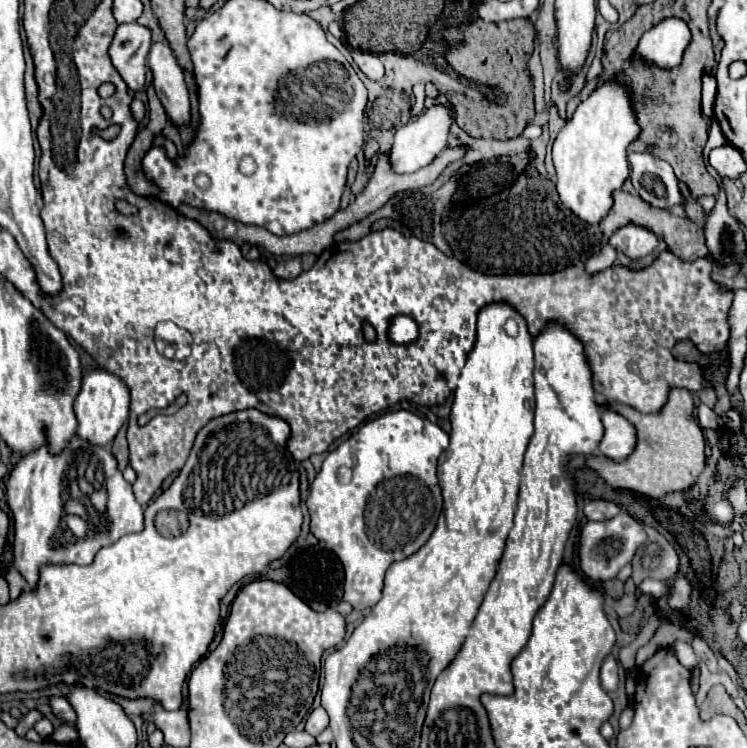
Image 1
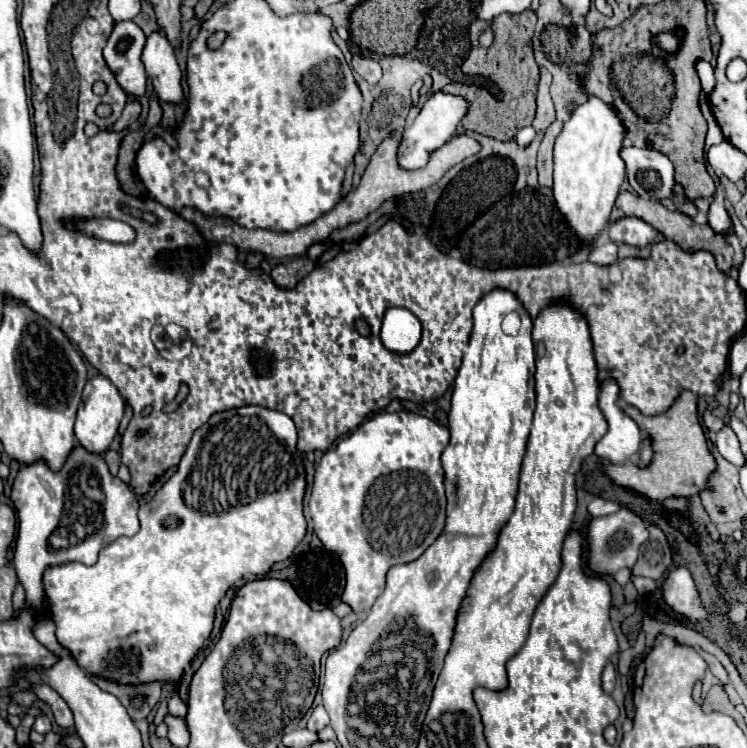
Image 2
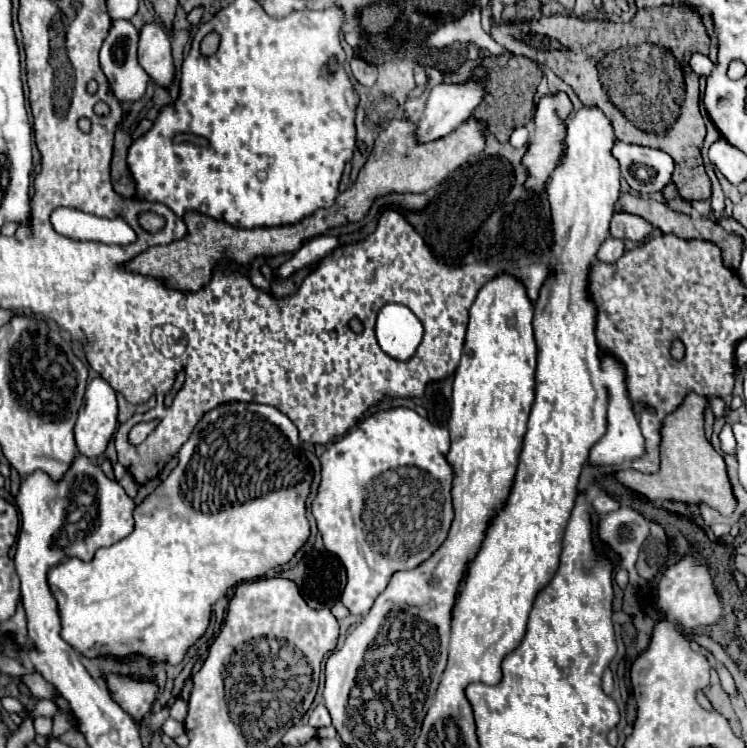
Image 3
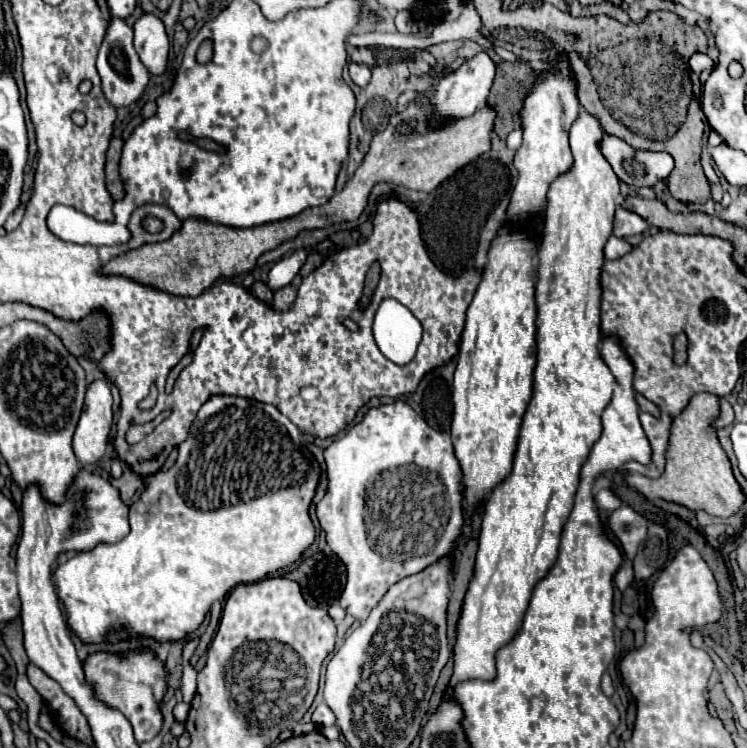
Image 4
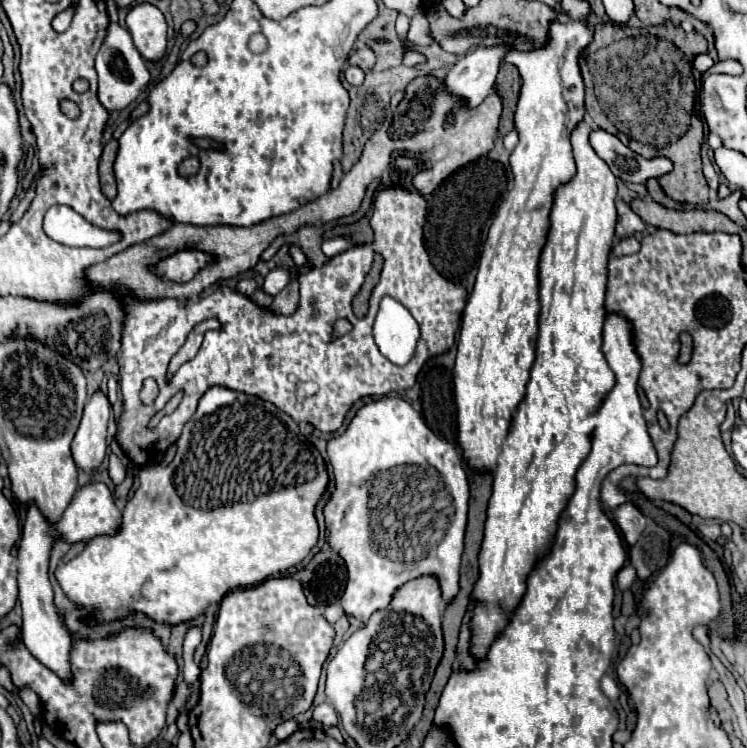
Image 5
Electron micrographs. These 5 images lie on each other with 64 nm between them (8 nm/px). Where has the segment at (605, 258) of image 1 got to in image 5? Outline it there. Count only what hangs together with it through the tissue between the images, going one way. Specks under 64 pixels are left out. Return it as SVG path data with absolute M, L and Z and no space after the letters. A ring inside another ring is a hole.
M622 238L618 244L612 246L614 256L626 256L626 254L636 254L640 250L640 242L636 238Z

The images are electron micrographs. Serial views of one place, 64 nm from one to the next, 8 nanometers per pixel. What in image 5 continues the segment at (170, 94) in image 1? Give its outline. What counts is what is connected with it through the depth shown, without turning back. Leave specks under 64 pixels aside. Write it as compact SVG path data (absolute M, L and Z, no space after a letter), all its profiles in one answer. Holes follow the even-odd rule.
M138 2L128 8L126 26L134 46L148 60L160 60L166 52L166 22L162 12L150 2Z

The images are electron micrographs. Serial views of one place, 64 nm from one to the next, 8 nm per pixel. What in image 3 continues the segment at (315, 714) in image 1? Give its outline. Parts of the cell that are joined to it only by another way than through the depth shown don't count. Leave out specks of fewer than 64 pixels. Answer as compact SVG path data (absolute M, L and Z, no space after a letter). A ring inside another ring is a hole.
M318 704L310 716L310 726L314 728L320 728L320 726L330 726L332 724L332 718L330 718L330 712L324 704Z

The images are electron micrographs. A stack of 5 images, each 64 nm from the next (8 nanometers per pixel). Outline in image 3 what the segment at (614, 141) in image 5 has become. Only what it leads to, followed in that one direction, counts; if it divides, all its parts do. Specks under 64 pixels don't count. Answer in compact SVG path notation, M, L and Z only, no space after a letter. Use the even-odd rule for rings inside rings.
M616 140L612 146L612 156L620 164L622 178L632 190L642 192L642 196L660 192L670 182L674 162L662 150L632 146Z

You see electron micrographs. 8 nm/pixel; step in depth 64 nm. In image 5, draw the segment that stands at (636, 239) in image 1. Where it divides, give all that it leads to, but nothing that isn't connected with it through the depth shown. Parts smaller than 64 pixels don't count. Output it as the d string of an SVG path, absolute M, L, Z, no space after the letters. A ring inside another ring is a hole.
M624 200L616 202L616 210L618 210L618 222L616 222L616 236L618 238L632 236L632 234L642 232L646 228L646 224L640 220L640 216L636 216Z

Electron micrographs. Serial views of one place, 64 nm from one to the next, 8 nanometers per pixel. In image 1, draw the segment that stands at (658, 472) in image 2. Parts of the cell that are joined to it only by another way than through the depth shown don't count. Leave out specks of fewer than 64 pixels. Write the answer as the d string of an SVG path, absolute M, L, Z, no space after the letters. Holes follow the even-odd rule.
M676 388L674 392L670 392L670 398L660 414L642 414L620 402L612 402L612 408L636 426L638 444L634 454L622 462L612 462L610 458L604 458L600 454L588 458L586 464L592 470L596 470L612 488L640 492L656 500L670 492L684 492L694 486L698 476L706 470L708 462L704 454L704 434L694 416L694 400L688 390Z

